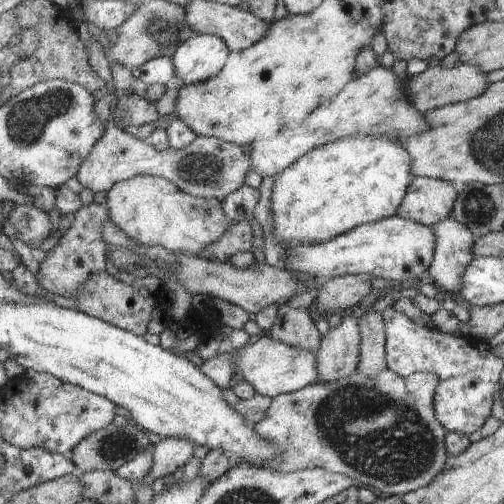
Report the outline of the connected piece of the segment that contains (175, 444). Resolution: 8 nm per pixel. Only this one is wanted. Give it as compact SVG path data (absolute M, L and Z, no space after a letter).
M177 438L158 440L155 444L153 468L141 483L150 487L156 478L164 478L168 474L172 475L175 470L182 470L192 457L193 448L193 444L189 444L187 440Z

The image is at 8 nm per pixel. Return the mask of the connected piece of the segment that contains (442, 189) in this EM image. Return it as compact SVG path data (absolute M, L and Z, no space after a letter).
M412 178L395 216L426 227L433 226L450 215L457 190L458 186L444 180Z

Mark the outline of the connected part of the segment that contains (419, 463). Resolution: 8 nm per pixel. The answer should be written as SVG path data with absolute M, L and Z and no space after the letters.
M389 369L383 370L381 374L377 374L375 378L365 378L361 376L359 372L355 371L351 376L347 378L339 378L335 382L329 382L329 384L315 384L304 386L303 388L296 390L295 392L277 395L272 398L269 408L265 410L263 414L263 420L259 424L253 425L253 430L259 438L263 440L271 440L271 444L275 444L279 448L279 452L271 458L271 460L265 460L261 464L240 465L249 466L255 468L261 468L268 470L269 472L281 472L281 473L292 473L301 469L320 468L327 470L327 472L341 474L341 476L347 476L357 482L357 486L367 487L370 490L379 490L381 495L384 496L401 496L401 494L407 494L412 490L417 490L422 486L427 486L445 466L445 458L447 458L447 452L443 446L443 437L445 436L445 430L437 422L435 413L433 412L433 392L435 386L437 386L437 376L435 374L425 374L422 372L414 372L405 378L397 376L394 372Z

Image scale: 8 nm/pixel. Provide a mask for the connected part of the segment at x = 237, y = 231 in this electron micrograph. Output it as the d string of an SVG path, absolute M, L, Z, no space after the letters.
M231 223L227 232L219 240L207 246L206 251L200 253L207 260L219 263L230 263L230 258L237 252L254 251L251 247L253 236L248 223Z

